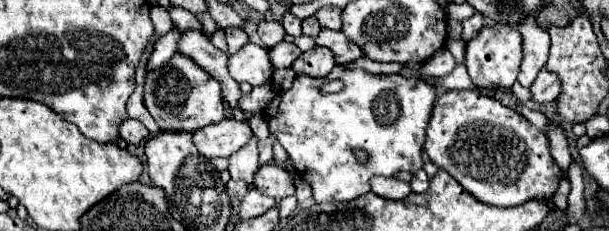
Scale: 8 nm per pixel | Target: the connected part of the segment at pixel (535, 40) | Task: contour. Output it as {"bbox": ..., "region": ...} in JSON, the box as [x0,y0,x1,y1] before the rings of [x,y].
{"bbox":[517,19,549,87],"region":[[[523,19],[523,23],[517,27],[519,33],[523,35],[523,63],[517,81],[523,87],[531,87],[535,81],[535,75],[541,71],[543,63],[547,61],[547,51],[549,51],[549,35],[547,29],[539,29],[535,19]]]}

